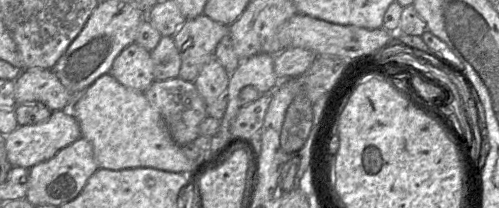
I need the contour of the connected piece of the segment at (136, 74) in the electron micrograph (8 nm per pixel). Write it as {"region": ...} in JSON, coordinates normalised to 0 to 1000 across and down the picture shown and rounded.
{"region":[[[275,207],[261,212],[230,279],[220,356],[244,409],[291,442],[311,385],[303,255]]]}

